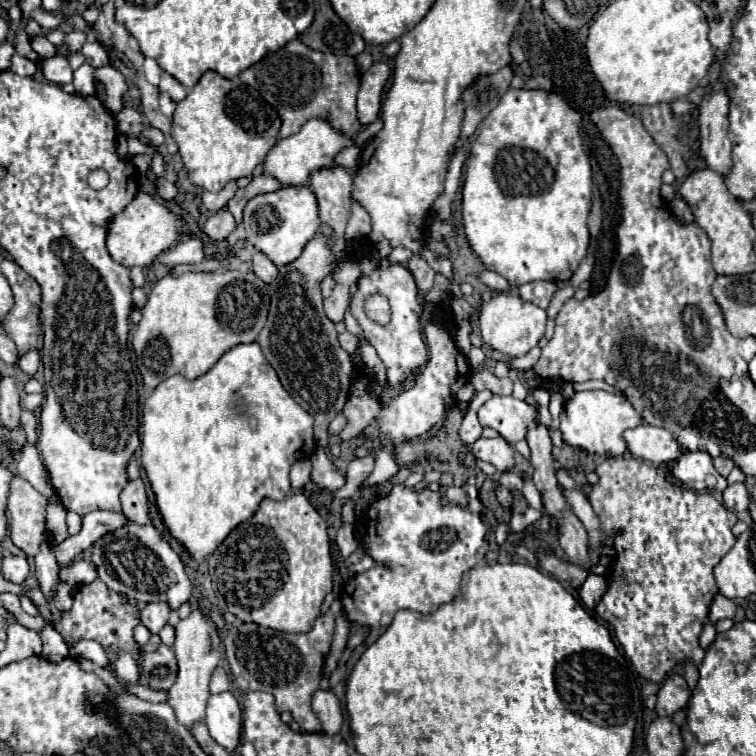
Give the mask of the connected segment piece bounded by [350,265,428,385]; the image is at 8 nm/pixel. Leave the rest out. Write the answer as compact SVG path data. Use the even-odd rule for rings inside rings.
M392 265L388 269L376 269L370 277L362 277L358 281L358 291L352 297L352 305L350 305L350 313L356 317L356 321L362 327L364 337L376 347L380 359L386 365L386 373L388 373L388 383L390 385L398 385L402 383L412 371L416 371L420 365L424 365L428 361L428 349L424 345L422 339L422 331L420 331L420 305L416 299L416 283L412 273L404 267L404 265ZM372 293L382 293L388 297L390 301L390 309L392 309L392 321L386 327L376 325L374 321L366 319L366 315L362 313L362 303L368 295Z

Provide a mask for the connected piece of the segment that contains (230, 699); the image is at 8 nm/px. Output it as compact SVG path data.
M230 691L212 695L208 699L206 725L212 739L220 743L226 751L232 753L238 747L242 729L242 711L236 697Z

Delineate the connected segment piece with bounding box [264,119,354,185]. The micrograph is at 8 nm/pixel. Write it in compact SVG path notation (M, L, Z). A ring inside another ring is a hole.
M308 119L304 127L286 139L280 139L278 145L268 153L264 161L264 173L278 177L282 185L304 185L308 183L308 175L322 167L334 165L334 155L342 149L354 145L350 137L346 137L340 129L334 129L326 119Z

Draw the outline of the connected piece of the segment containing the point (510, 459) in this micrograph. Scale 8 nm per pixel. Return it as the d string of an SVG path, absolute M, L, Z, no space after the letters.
M480 437L472 445L472 453L474 453L476 459L492 463L496 467L496 471L500 471L500 473L510 471L516 465L514 449L502 437L496 437L496 439L484 439L484 437Z

